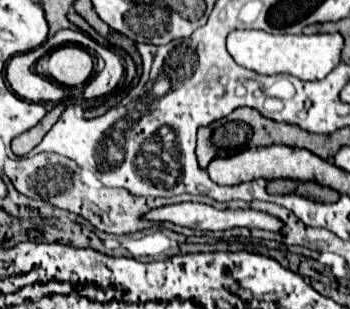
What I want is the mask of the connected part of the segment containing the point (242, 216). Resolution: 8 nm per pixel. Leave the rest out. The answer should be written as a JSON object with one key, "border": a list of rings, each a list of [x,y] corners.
{"border":[[[178,203],[166,205],[146,213],[146,219],[158,223],[174,223],[204,231],[226,231],[234,227],[256,227],[266,231],[280,231],[284,223],[264,211],[256,209],[216,209],[206,203]]]}

